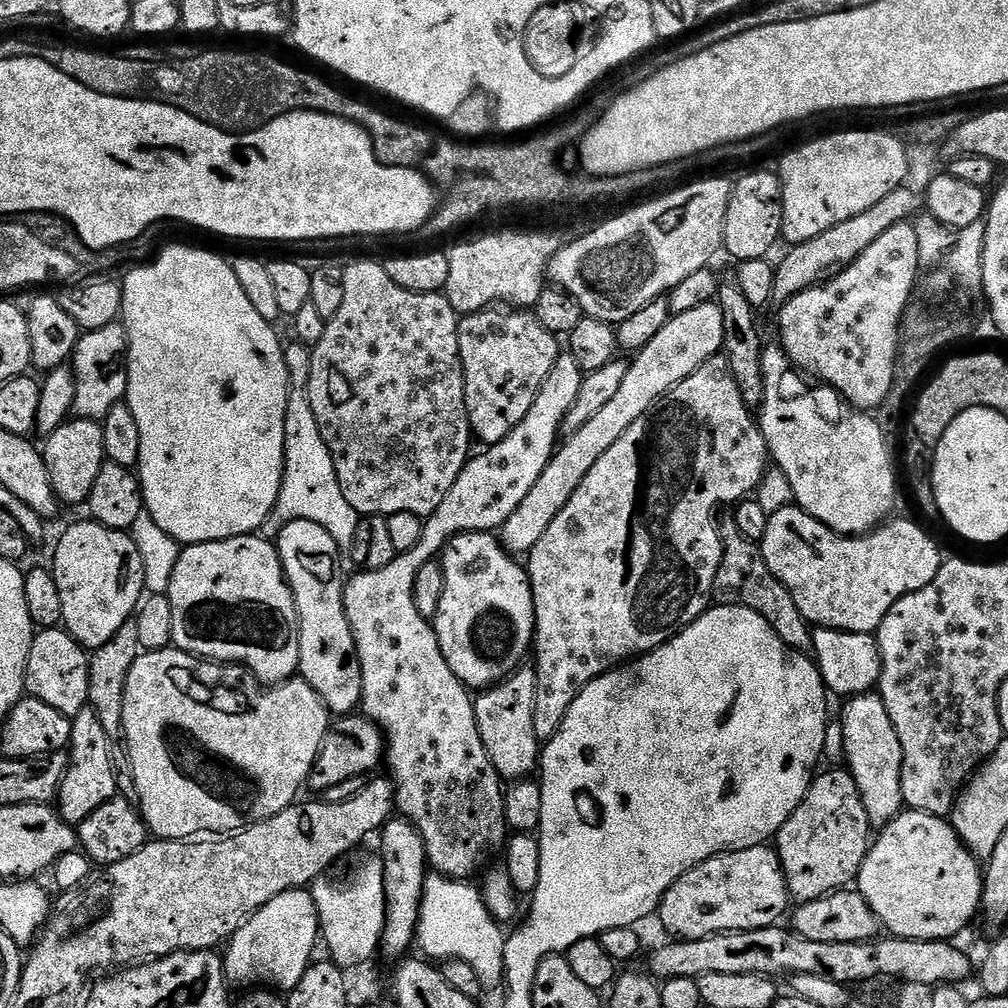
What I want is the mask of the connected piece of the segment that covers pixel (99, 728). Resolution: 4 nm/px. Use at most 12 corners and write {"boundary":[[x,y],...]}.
{"boundary":[[92,707],[72,720],[58,797],[79,826],[118,795],[113,743]]}

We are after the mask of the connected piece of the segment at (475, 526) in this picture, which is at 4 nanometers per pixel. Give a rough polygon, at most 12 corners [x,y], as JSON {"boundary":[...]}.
{"boundary":[[561,351],[530,414],[473,455],[418,546],[344,586],[362,712],[431,871],[509,839],[506,788],[414,582],[503,529],[585,373]]}

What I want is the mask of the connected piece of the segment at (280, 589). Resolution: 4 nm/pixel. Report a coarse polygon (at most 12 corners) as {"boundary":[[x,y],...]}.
{"boundary":[[280,548],[181,551],[172,644],[265,686],[300,666]]}

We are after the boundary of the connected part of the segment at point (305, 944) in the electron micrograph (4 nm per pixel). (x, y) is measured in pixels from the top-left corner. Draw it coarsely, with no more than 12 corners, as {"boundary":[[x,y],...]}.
{"boundary":[[311,891],[270,898],[222,956],[233,989],[302,982],[320,939]]}

